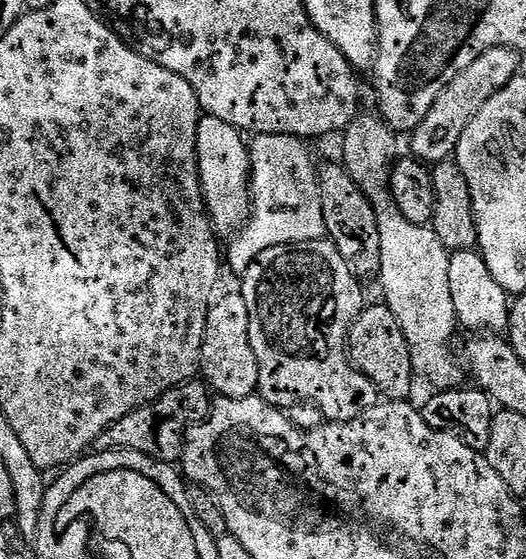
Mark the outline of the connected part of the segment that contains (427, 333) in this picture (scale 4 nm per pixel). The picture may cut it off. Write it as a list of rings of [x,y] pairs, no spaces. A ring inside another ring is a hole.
[[[381,201],[375,203],[375,216],[379,219],[379,236],[381,237],[381,257],[379,258],[379,270],[377,280],[383,286],[385,305],[397,317],[397,325],[401,325],[401,333],[405,333],[405,341],[409,345],[411,354],[411,369],[416,376],[428,379],[432,383],[432,388],[440,391],[449,391],[460,386],[459,383],[465,379],[465,371],[455,360],[455,355],[451,352],[451,347],[447,342],[454,337],[457,332],[457,320],[453,309],[453,297],[449,297],[449,271],[447,261],[449,252],[445,245],[437,237],[434,227],[428,225],[413,225],[399,212],[394,202]]]

